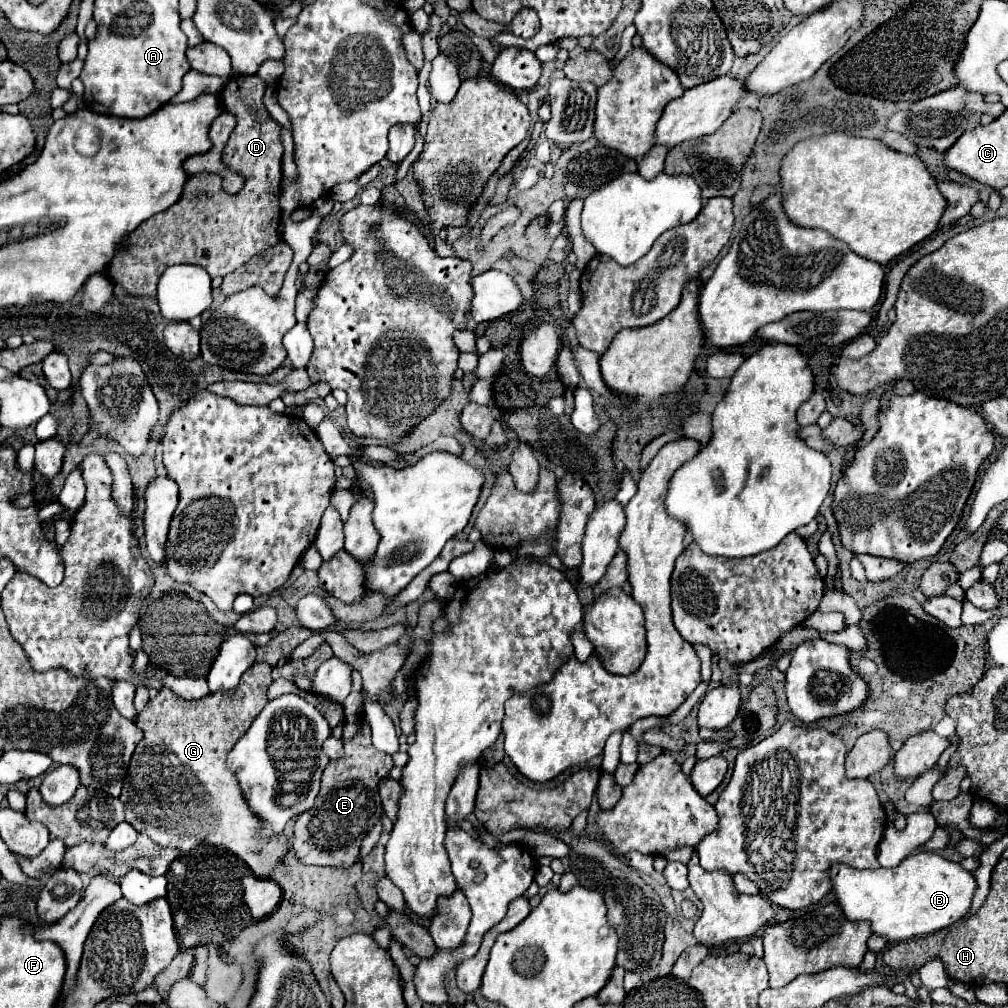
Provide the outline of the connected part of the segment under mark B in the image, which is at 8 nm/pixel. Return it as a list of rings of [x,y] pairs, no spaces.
[[[917,851],[893,869],[879,867],[861,871],[837,863],[829,869],[829,881],[845,919],[853,923],[869,921],[871,931],[889,943],[933,935],[953,925],[967,913],[975,891],[973,873],[931,851]]]

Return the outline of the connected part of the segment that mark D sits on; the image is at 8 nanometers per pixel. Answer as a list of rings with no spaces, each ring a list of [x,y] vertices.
[[[233,75],[219,93],[223,109],[235,115],[237,121],[233,135],[223,149],[221,161],[245,179],[243,189],[235,195],[227,195],[221,189],[219,175],[191,175],[181,199],[167,211],[143,221],[115,251],[107,275],[115,285],[121,285],[127,295],[155,297],[163,271],[177,263],[195,263],[213,279],[223,277],[247,263],[253,255],[281,241],[279,195],[283,179],[283,139],[281,125],[263,105],[265,87],[267,83],[259,75]]]

